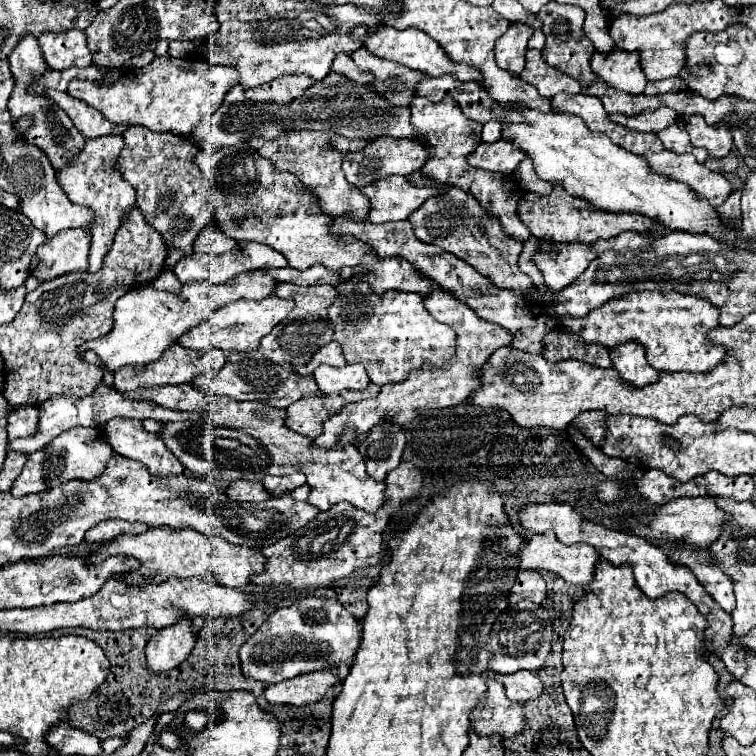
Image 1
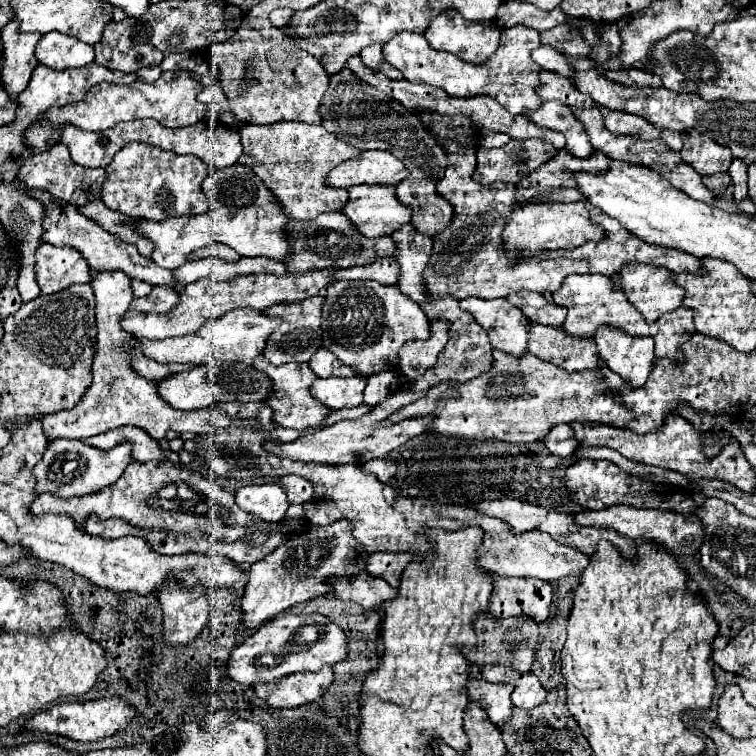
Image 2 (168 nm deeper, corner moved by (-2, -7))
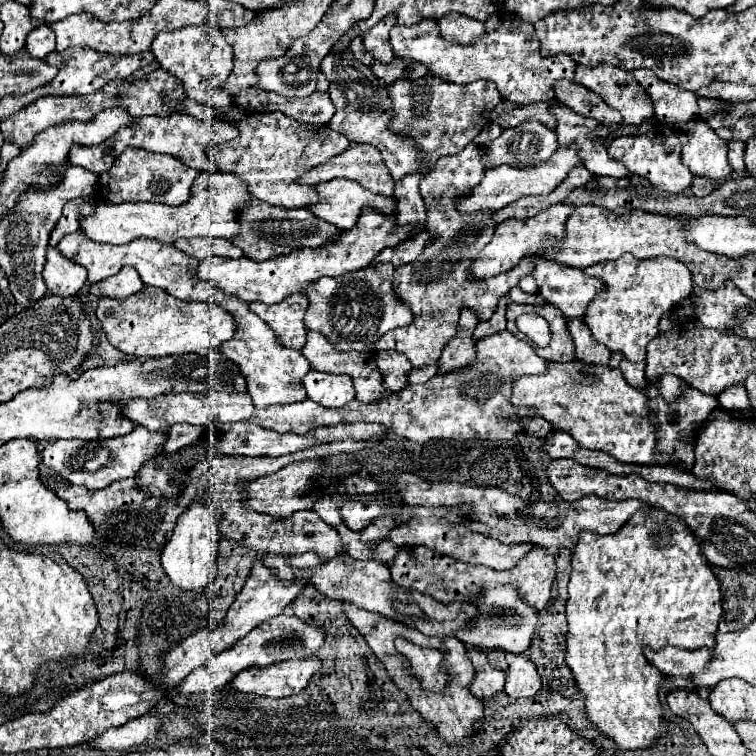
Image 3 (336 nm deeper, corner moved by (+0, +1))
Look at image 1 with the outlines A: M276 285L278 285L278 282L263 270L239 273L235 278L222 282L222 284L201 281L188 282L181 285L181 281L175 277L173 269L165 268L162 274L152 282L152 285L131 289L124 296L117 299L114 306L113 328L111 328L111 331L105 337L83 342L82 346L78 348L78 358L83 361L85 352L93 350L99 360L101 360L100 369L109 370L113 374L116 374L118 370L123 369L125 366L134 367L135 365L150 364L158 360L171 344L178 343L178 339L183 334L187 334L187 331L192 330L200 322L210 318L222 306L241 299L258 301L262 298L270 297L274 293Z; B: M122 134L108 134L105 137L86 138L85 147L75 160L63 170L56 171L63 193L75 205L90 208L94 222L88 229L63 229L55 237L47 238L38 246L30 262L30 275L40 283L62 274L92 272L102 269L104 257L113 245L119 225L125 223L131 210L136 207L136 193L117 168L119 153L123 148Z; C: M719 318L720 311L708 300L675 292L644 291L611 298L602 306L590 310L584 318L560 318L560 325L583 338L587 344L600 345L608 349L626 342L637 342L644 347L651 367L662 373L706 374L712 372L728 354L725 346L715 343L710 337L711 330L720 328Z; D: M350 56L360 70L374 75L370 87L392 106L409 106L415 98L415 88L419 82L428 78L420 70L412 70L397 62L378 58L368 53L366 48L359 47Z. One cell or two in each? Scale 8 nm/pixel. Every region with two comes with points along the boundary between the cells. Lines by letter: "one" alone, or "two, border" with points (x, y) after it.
A: two, border (151, 285), (157, 289), (171, 291), (176, 294), (179, 293), (182, 285)
B: two, border (88, 229), (91, 236), (89, 253), (87, 255), (88, 270)
C: one
D: one

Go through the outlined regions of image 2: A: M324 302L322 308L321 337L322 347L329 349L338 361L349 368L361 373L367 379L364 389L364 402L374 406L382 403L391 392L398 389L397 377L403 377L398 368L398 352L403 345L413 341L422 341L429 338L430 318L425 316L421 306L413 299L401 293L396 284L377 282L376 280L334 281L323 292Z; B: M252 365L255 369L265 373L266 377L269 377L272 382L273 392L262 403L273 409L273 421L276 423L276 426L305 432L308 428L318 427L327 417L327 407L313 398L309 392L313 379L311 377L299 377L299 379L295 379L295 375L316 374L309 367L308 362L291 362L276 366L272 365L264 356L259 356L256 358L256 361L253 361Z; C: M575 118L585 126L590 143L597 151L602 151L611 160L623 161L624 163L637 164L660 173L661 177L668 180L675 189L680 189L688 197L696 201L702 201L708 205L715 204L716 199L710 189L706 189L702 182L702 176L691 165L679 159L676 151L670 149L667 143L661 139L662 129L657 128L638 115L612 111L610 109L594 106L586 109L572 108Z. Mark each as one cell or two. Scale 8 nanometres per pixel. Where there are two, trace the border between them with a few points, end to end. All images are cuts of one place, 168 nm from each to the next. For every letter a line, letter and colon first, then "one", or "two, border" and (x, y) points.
A: two, border (398, 369), (388, 369), (375, 373), (367, 379)
B: one
C: two, border (598, 106), (603, 125), (616, 135), (633, 134), (644, 139), (659, 138)

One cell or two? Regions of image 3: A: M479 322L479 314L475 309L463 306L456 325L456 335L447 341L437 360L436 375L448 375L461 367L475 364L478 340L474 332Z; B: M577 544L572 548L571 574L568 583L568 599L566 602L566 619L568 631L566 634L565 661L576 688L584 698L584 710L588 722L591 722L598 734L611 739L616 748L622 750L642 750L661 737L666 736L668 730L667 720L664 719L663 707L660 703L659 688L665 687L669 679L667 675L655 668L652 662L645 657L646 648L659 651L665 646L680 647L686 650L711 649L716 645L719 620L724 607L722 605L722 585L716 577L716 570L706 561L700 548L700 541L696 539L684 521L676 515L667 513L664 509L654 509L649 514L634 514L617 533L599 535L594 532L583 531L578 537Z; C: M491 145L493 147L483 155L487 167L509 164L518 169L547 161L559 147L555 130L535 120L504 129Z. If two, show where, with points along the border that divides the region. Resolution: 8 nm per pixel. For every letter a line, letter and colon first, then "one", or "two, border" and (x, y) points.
A: one
B: one
C: one

